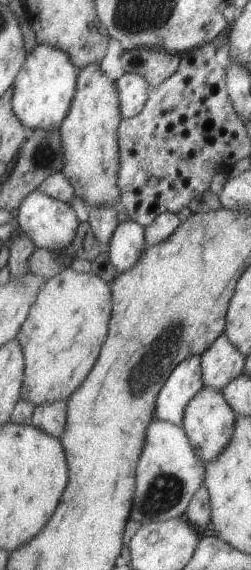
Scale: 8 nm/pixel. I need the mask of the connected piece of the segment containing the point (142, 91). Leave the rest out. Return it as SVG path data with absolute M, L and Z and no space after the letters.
M123 74L114 81L118 95L120 116L123 119L132 118L139 113L145 103L148 83L137 74Z

